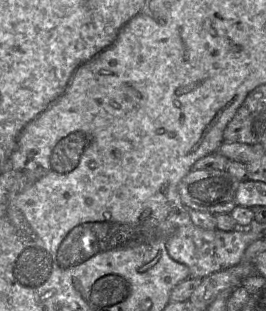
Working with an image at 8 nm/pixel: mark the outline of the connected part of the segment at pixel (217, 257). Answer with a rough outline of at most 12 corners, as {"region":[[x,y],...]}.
{"region":[[187,219],[170,235],[172,259],[203,279],[238,265],[249,228],[206,230]]}

